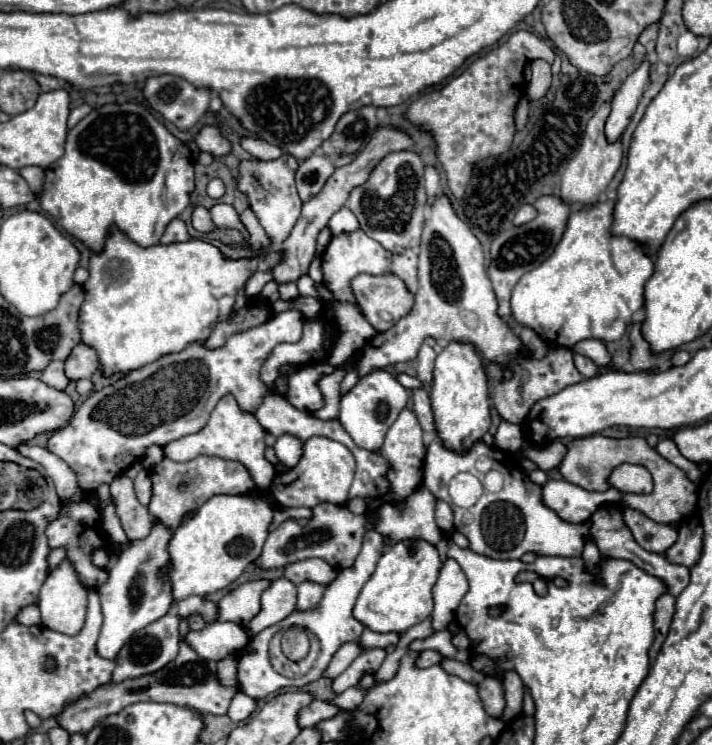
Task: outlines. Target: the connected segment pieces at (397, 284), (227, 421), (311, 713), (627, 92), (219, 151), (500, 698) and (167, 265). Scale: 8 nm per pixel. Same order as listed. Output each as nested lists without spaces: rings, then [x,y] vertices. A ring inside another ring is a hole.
[[[362,274],[354,278],[352,288],[364,318],[376,328],[376,332],[392,328],[414,304],[414,294],[406,288],[404,280],[394,274]]]
[[[226,394],[216,404],[216,408],[214,408],[208,424],[200,432],[190,434],[190,436],[184,436],[182,440],[170,442],[164,448],[164,454],[170,460],[176,460],[176,462],[186,462],[186,460],[192,460],[192,458],[196,458],[200,454],[216,456],[216,458],[224,458],[224,460],[234,460],[234,462],[242,462],[248,468],[254,484],[260,490],[268,490],[270,488],[270,480],[276,474],[276,468],[264,458],[264,450],[266,450],[264,436],[266,436],[266,430],[256,420],[256,416],[254,414],[248,414],[248,412],[242,412],[238,408],[234,396],[232,394]]]
[[[312,700],[310,706],[306,706],[306,708],[302,708],[298,712],[298,726],[300,728],[312,728],[320,720],[326,720],[330,716],[336,716],[336,712],[338,712],[336,706],[326,704],[324,700]]]
[[[646,58],[624,82],[622,86],[614,92],[614,98],[612,98],[612,110],[610,110],[610,116],[606,118],[606,124],[604,124],[604,134],[606,134],[606,140],[612,144],[612,142],[618,142],[622,132],[626,130],[632,114],[636,112],[636,106],[644,94],[644,88],[646,88],[646,82],[648,82],[648,76],[650,76],[650,60]]]
[[[204,126],[196,138],[196,146],[212,156],[224,156],[230,152],[230,142],[220,134],[218,126]]]
[[[488,676],[480,686],[478,686],[480,698],[484,702],[484,710],[492,716],[492,718],[502,718],[506,700],[504,700],[504,686],[502,680],[496,676]]]
[[[112,228],[104,250],[90,258],[90,278],[78,312],[82,344],[96,350],[102,376],[130,372],[166,354],[182,352],[188,344],[206,340],[214,324],[232,312],[236,292],[256,270],[274,268],[278,256],[268,250],[260,258],[234,262],[202,240],[142,248]]]

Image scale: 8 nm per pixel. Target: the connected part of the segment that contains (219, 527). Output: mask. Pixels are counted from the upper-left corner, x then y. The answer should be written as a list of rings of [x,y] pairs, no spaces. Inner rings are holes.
[[[222,494],[210,498],[196,512],[188,514],[172,532],[168,542],[170,560],[162,568],[172,584],[174,604],[194,594],[206,596],[230,586],[242,570],[260,556],[272,522],[272,512],[272,506],[260,498]]]

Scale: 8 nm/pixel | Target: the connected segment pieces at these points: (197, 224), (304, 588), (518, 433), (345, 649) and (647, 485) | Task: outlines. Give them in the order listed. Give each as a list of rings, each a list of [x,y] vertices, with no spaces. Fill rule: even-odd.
[[[196,206],[192,210],[192,226],[200,232],[210,232],[214,228],[214,222],[210,218],[210,210],[204,206]]]
[[[302,582],[298,586],[298,610],[314,610],[324,594],[326,586],[322,584],[316,584],[316,582]]]
[[[502,420],[500,426],[498,426],[498,432],[496,432],[496,436],[494,436],[494,446],[496,446],[498,450],[502,450],[502,452],[514,454],[514,452],[520,450],[522,442],[524,442],[522,426],[510,424],[510,422]]]
[[[354,642],[354,644],[344,644],[336,654],[334,654],[334,658],[330,660],[330,664],[328,664],[328,668],[324,670],[324,676],[326,678],[336,678],[338,674],[342,674],[350,664],[352,664],[352,660],[360,654],[362,650],[358,648],[358,644]]]
[[[620,464],[608,476],[608,484],[620,492],[634,492],[634,494],[648,494],[652,492],[652,476],[644,466],[634,464]]]

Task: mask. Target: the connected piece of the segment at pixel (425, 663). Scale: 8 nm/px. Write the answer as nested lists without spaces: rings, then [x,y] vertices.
[[[424,650],[424,652],[420,652],[418,666],[428,668],[428,666],[434,666],[434,664],[440,664],[442,660],[444,660],[444,656],[438,650]]]

